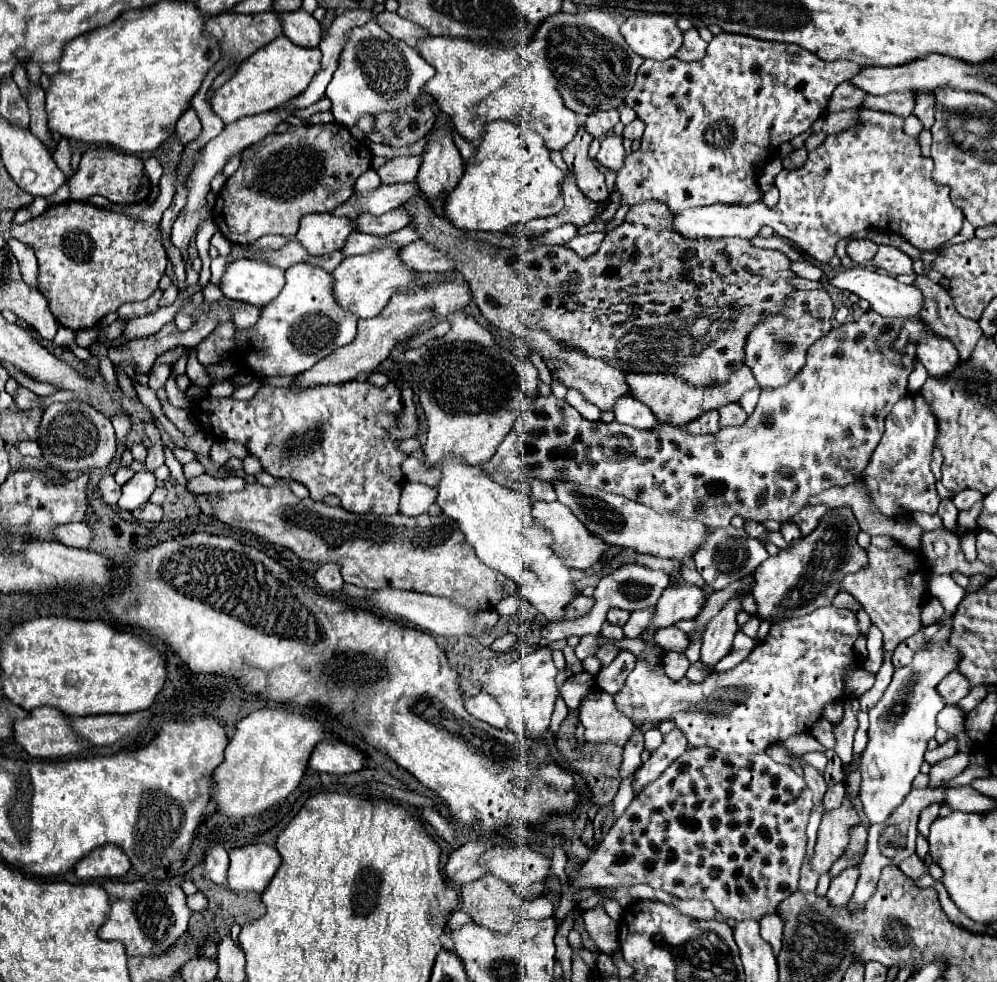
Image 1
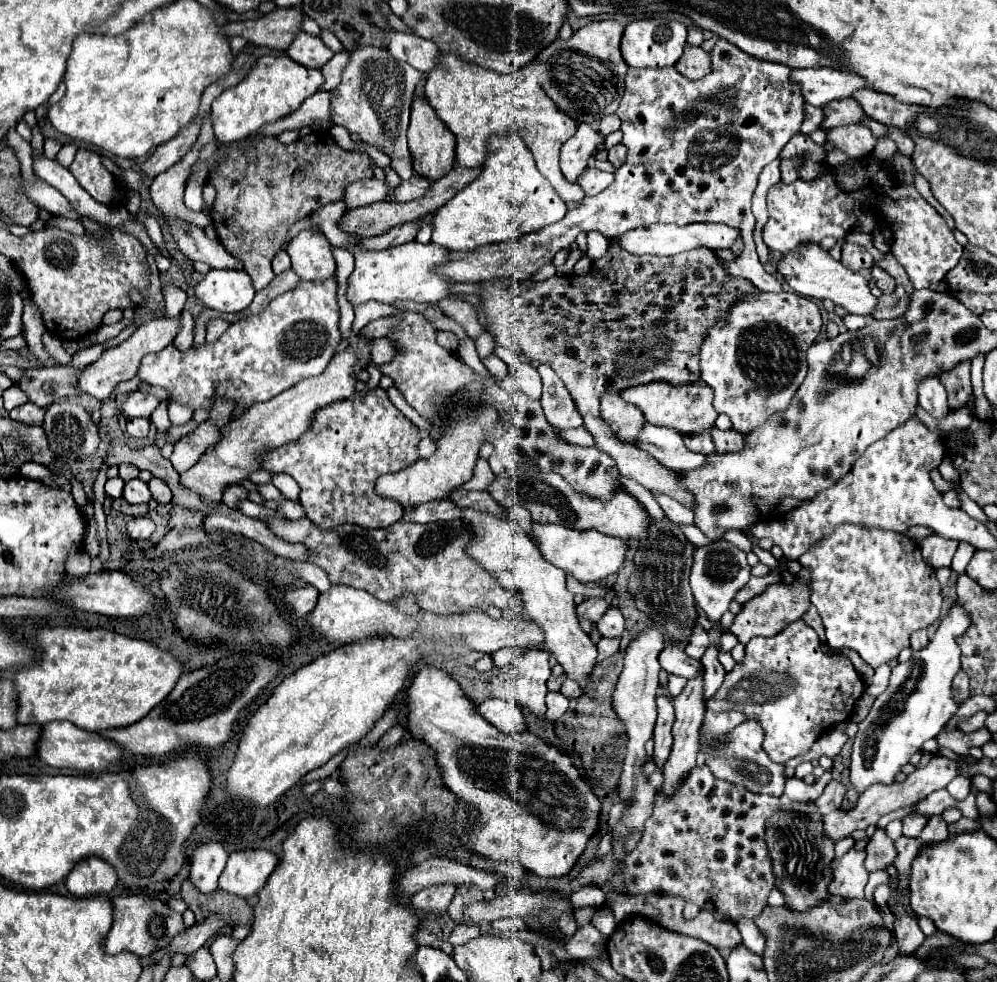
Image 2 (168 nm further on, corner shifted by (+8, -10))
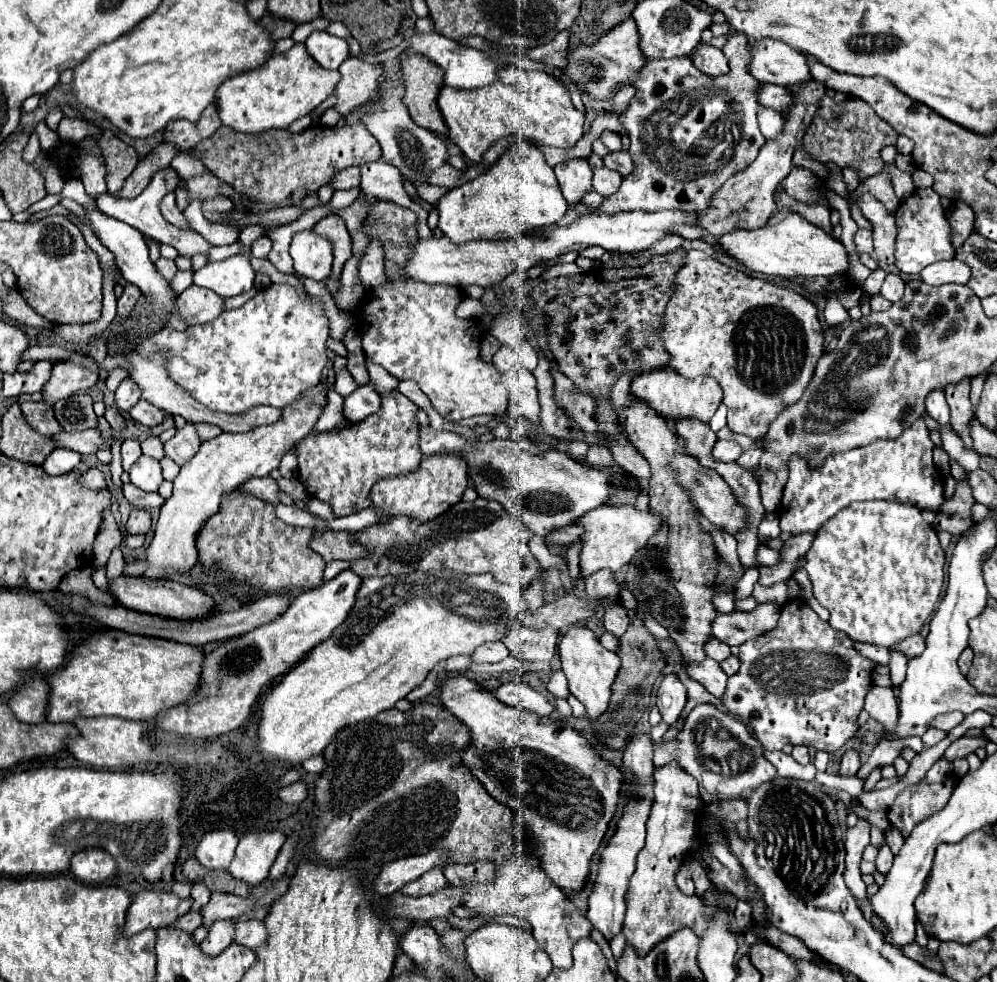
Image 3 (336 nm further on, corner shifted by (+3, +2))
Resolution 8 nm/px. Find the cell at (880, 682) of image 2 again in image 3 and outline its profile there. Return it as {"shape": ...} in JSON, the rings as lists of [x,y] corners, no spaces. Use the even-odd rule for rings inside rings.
{"shape":[[[892,650],[892,660],[890,660],[890,678],[894,686],[900,686],[906,678],[906,656],[900,652]]]}

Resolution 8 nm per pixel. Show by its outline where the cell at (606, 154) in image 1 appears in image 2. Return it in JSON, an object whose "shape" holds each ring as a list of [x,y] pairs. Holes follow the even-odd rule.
{"shape":[[[585,168],[579,176],[579,184],[585,192],[585,196],[595,196],[601,190],[605,190],[611,182],[613,182],[613,174],[611,172],[603,172],[599,168]]]}

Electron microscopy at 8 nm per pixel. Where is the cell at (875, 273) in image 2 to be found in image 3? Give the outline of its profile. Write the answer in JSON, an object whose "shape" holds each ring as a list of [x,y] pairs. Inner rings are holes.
{"shape":[[[888,274],[880,288],[880,296],[884,296],[888,302],[898,302],[902,294],[904,294],[904,280],[898,274]]]}

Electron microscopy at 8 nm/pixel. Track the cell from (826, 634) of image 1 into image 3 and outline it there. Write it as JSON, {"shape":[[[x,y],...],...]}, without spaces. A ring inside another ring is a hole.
{"shape":[[[800,598],[782,606],[780,620],[774,630],[742,644],[738,658],[742,666],[734,676],[730,676],[726,698],[722,702],[730,714],[754,726],[756,738],[766,750],[782,750],[786,744],[802,744],[832,754],[856,734],[858,714],[864,708],[864,696],[872,688],[872,670],[878,664],[856,652],[848,634],[842,634],[828,622],[820,620],[818,614]]]}

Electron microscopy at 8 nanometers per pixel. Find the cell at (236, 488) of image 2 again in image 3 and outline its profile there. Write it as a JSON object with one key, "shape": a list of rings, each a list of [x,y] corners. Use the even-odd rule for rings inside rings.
{"shape":[[[252,478],[250,482],[246,482],[246,484],[242,486],[242,490],[244,490],[244,492],[250,492],[250,494],[254,494],[256,498],[266,500],[266,502],[270,502],[270,504],[278,504],[278,502],[280,502],[280,500],[278,500],[280,488],[278,488],[278,484],[276,484],[274,478]]]}

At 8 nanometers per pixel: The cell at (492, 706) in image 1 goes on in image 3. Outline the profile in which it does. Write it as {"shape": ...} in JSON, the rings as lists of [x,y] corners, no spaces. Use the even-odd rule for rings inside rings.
{"shape":[[[524,682],[502,684],[496,690],[496,698],[500,702],[504,702],[504,704],[510,704],[510,706],[516,706],[516,708],[524,708],[524,710],[536,712],[540,716],[550,716],[556,710],[554,704],[546,696],[542,696],[540,692],[536,692],[534,688],[530,688]]]}

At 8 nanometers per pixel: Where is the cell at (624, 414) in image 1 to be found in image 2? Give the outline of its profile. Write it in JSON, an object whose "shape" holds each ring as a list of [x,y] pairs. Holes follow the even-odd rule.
{"shape":[[[649,422],[641,428],[635,446],[639,450],[645,450],[647,454],[651,454],[655,460],[663,462],[663,466],[667,466],[671,470],[681,470],[681,472],[701,466],[701,462],[705,458],[703,454],[695,454],[695,452],[687,450],[681,434],[677,434],[675,430],[655,426]]]}

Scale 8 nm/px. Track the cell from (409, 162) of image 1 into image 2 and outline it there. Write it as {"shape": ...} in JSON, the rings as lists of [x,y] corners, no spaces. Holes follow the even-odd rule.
{"shape":[[[369,178],[361,182],[353,182],[349,190],[345,190],[345,206],[367,206],[379,200],[385,200],[389,194],[389,184],[385,180]]]}

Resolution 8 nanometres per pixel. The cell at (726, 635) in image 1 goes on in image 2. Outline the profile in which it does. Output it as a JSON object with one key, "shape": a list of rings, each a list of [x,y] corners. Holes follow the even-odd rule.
{"shape":[[[701,666],[697,676],[687,680],[687,686],[683,688],[683,692],[673,700],[673,706],[675,706],[675,724],[673,724],[673,754],[669,756],[669,762],[665,764],[665,770],[663,770],[663,776],[665,776],[665,782],[663,782],[663,788],[667,794],[673,792],[675,784],[681,782],[689,770],[697,764],[697,754],[699,754],[699,726],[701,726],[701,718],[705,714],[705,696],[703,696],[703,678],[705,676],[705,668]]]}

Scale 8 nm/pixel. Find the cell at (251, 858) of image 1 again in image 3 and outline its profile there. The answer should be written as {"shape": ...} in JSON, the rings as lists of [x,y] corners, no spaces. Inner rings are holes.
{"shape":[[[278,830],[244,834],[236,848],[236,856],[230,862],[230,874],[250,886],[264,882],[284,840],[286,834]]]}

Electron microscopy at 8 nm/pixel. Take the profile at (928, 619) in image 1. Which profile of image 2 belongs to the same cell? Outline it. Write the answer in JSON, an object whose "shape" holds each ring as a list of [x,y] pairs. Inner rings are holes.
{"shape":[[[921,628],[921,630],[917,630],[917,632],[911,636],[911,648],[913,648],[913,652],[917,652],[917,650],[925,648],[925,646],[927,646],[927,642],[929,642],[927,628]]]}

